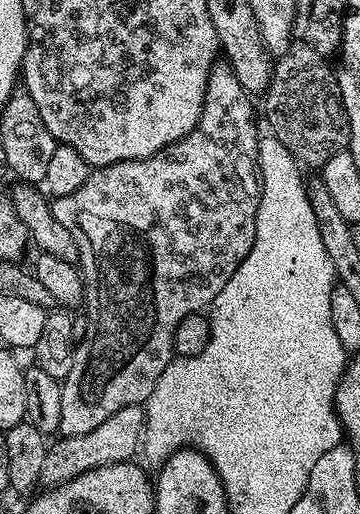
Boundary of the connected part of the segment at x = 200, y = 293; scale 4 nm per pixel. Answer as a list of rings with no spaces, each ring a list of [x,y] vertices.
[[[218,61],[213,64],[209,74],[203,113],[199,117],[197,127],[190,135],[167,145],[159,153],[146,159],[123,161],[90,170],[87,181],[83,181],[83,185],[79,185],[75,193],[56,196],[50,202],[49,208],[51,213],[55,213],[55,221],[65,226],[71,232],[71,237],[75,237],[75,245],[79,245],[79,266],[81,275],[85,278],[83,312],[85,311],[86,317],[89,318],[89,324],[83,327],[83,338],[75,349],[75,361],[71,361],[71,373],[67,373],[61,385],[63,410],[59,412],[57,431],[62,436],[91,433],[91,429],[103,425],[103,421],[107,421],[111,413],[119,413],[119,409],[127,409],[127,405],[144,404],[145,400],[151,397],[151,389],[155,389],[155,381],[159,381],[163,369],[167,369],[167,365],[175,357],[173,338],[175,329],[179,329],[179,321],[208,308],[215,296],[223,289],[223,285],[231,281],[235,269],[239,269],[247,253],[251,253],[251,245],[255,245],[255,221],[261,200],[261,177],[257,169],[259,115],[258,112],[257,115],[253,112],[252,102],[254,103],[254,100],[249,92],[243,89],[243,85],[239,85],[239,77],[235,77],[229,64]]]

